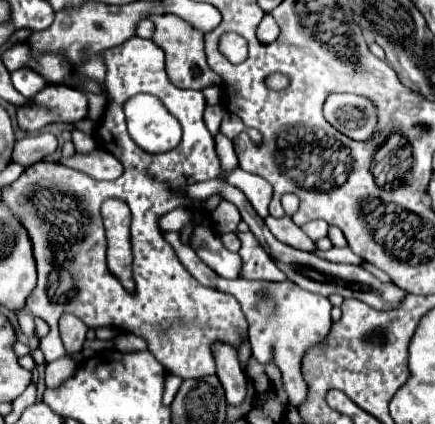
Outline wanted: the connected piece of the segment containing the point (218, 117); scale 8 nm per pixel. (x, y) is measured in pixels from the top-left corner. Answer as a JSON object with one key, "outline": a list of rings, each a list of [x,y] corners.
{"outline":[[[206,106],[206,110],[204,110],[204,124],[212,132],[212,136],[218,134],[218,128],[220,128],[220,122],[222,122],[224,114],[226,114],[224,106]]]}

